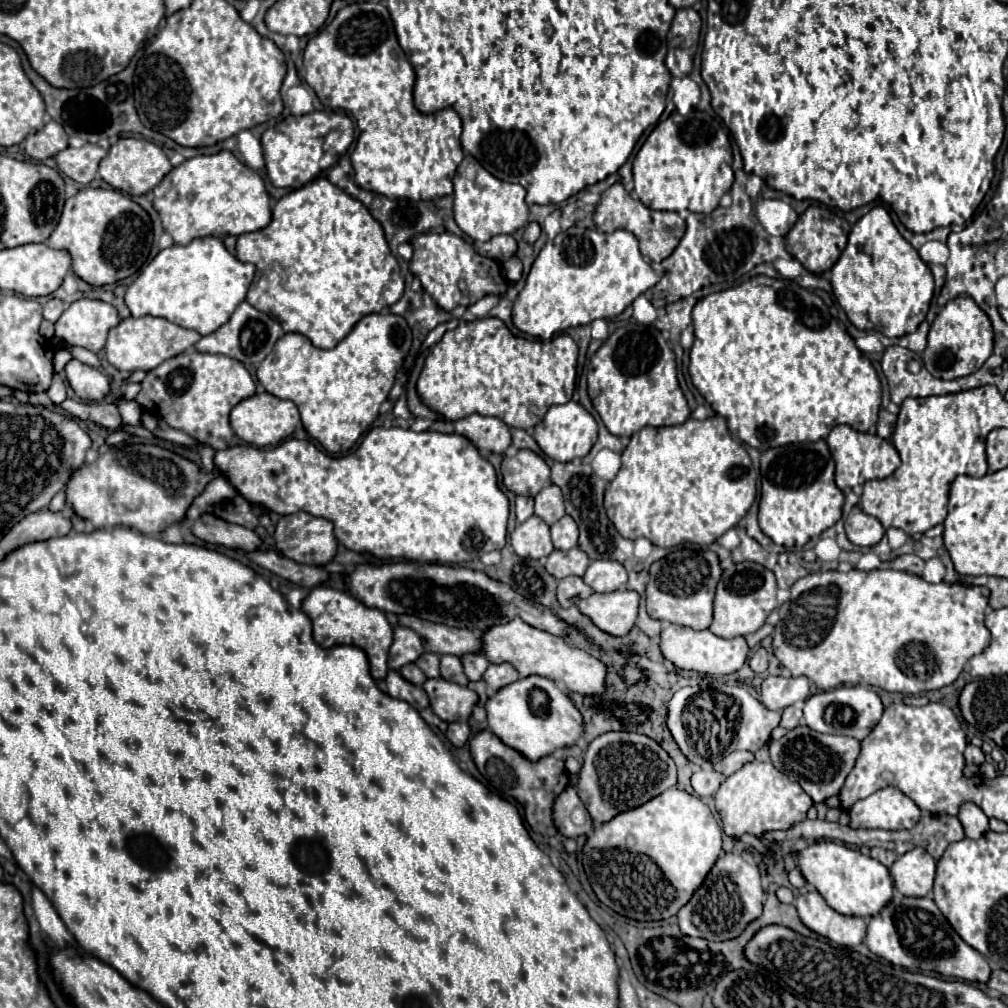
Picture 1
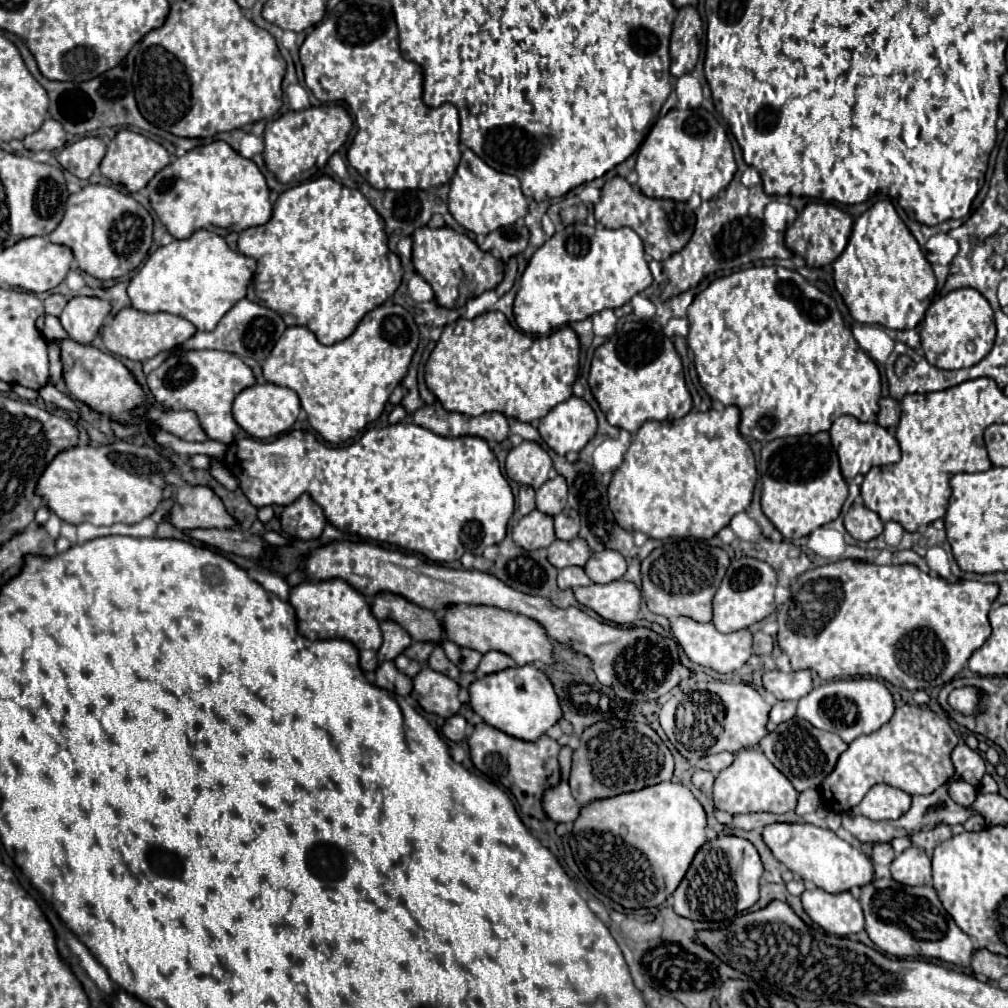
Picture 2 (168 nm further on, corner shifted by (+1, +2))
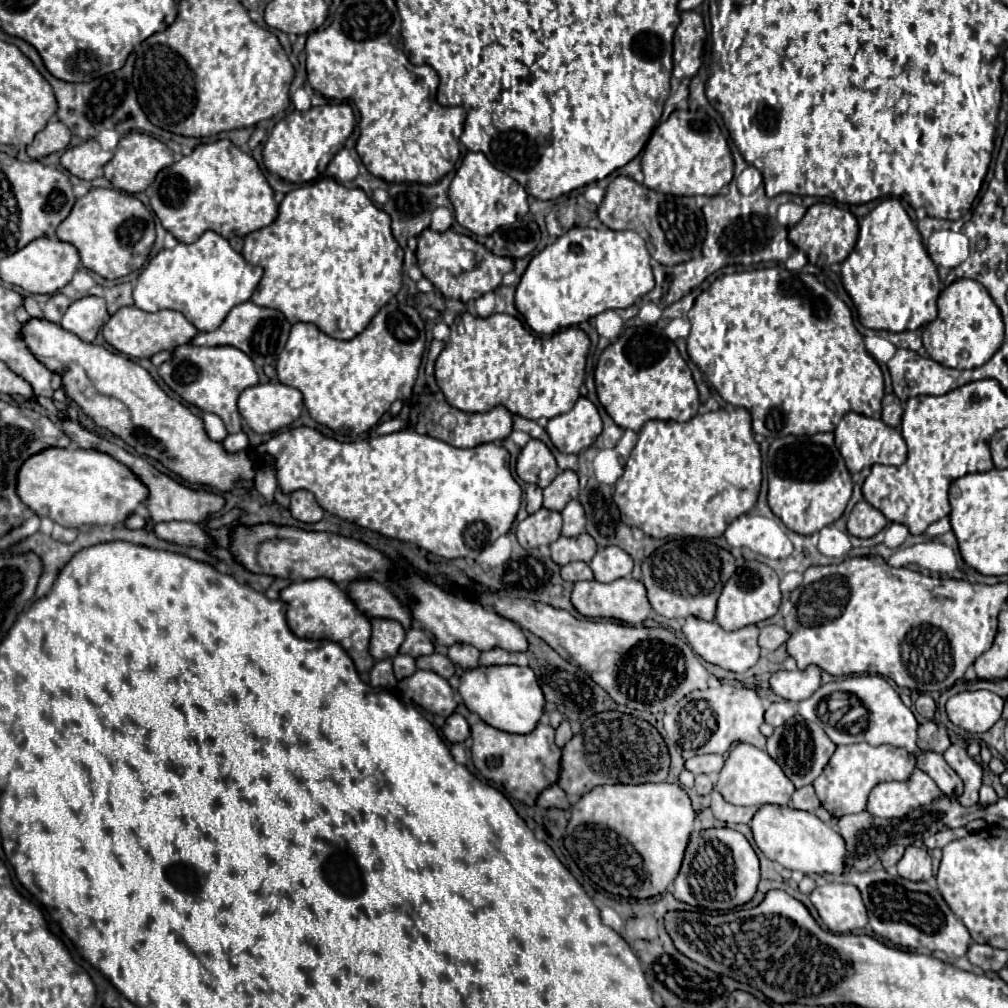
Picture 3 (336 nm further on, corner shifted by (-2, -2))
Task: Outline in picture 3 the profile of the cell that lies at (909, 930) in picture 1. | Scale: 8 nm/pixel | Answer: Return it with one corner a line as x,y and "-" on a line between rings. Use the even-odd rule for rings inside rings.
848,870
844,874
823,874
824,880
831,882
848,882
858,886
862,892
870,926
874,934
890,940
898,948
910,950
926,950
926,952
940,952
950,962
964,956
970,946
970,932
966,926
954,916
948,908
944,898
936,888
928,882
912,882
900,876
892,876
886,870
868,870
868,872
854,872

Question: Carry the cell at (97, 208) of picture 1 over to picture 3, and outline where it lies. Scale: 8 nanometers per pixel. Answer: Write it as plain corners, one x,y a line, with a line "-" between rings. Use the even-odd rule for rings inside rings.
92,188
76,200
70,216
56,228
56,236
76,246
88,270
106,280
114,280
144,266
156,232
152,212
138,198
114,188

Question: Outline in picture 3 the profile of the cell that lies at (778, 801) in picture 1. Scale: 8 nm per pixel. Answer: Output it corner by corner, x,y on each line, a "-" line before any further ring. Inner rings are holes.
744,742
730,748
726,764
720,770
716,788
726,800
730,800
730,804
756,808
762,804
790,804
790,796
794,792
794,784
788,780
782,768
768,756
768,752

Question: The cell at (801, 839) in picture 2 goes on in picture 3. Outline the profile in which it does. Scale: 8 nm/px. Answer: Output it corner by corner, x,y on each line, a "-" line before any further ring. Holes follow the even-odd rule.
764,804
756,810
750,822
756,846
774,862
804,874
842,874
846,870
846,846
838,832
806,810
796,810
778,804

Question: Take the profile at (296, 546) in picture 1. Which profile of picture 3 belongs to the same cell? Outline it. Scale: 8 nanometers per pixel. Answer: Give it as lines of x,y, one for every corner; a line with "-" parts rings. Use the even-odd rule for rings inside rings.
296,490
290,494
290,512
300,522
318,522
324,514
324,510
318,506
316,498
308,490

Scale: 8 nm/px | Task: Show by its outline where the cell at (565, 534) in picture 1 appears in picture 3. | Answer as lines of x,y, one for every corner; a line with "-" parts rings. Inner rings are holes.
572,500
562,510
562,518
564,518
564,526
562,526
564,536
578,536
578,534
584,532
586,516
584,516
584,508
582,508
582,504
578,500

